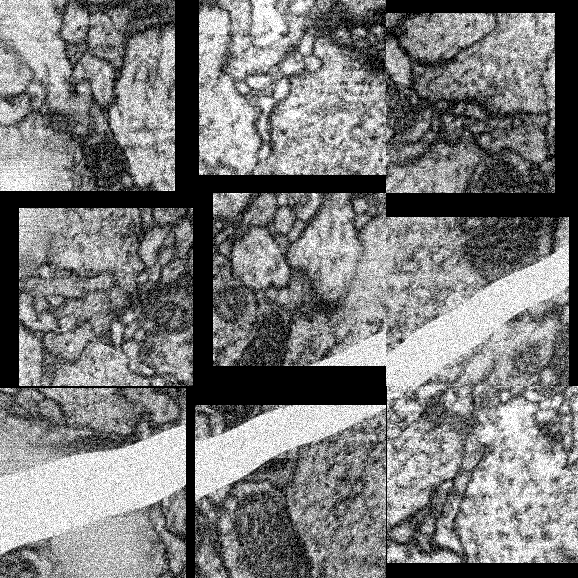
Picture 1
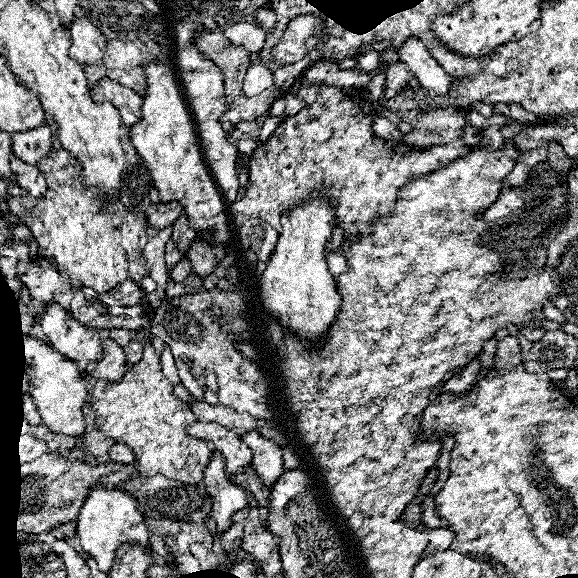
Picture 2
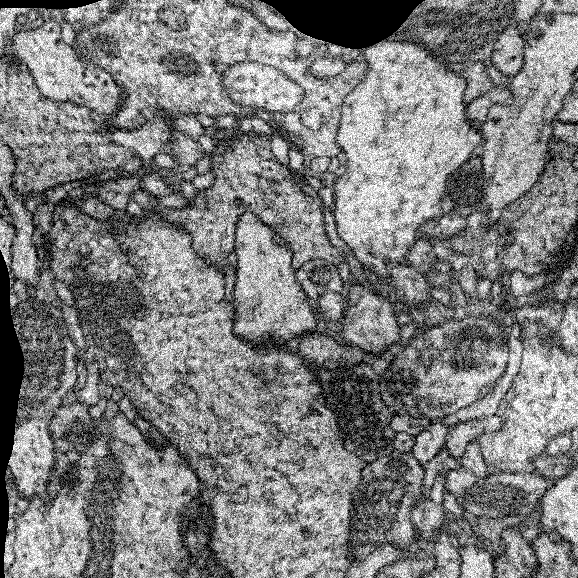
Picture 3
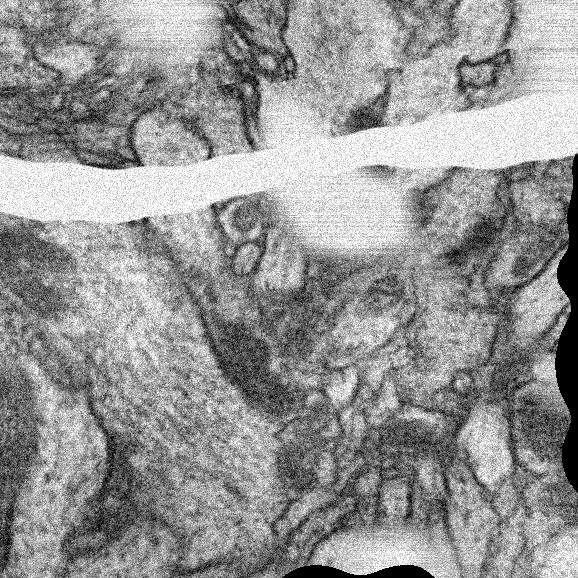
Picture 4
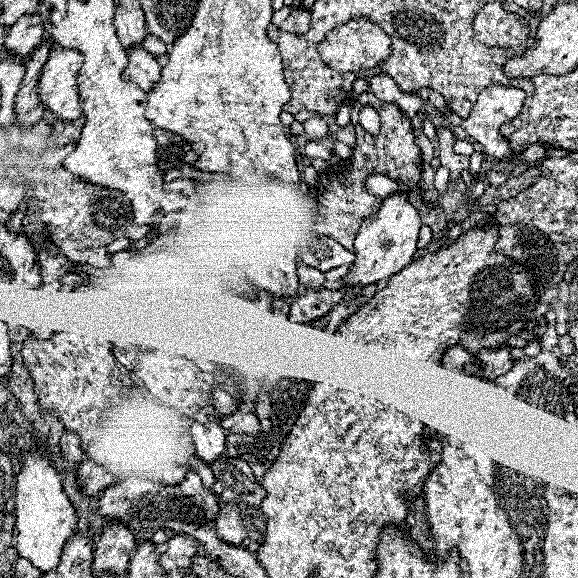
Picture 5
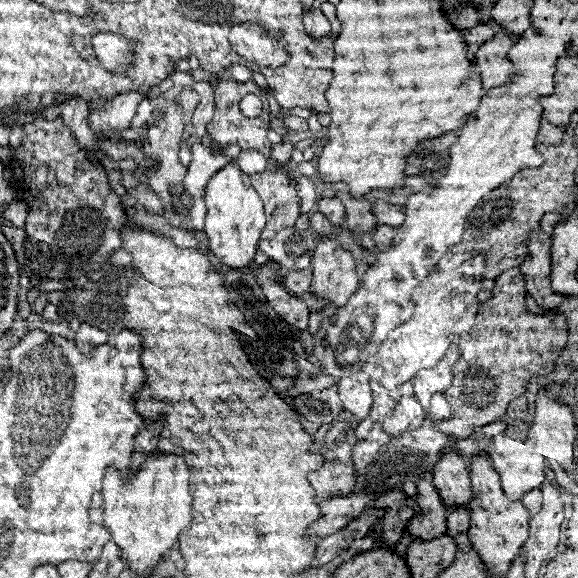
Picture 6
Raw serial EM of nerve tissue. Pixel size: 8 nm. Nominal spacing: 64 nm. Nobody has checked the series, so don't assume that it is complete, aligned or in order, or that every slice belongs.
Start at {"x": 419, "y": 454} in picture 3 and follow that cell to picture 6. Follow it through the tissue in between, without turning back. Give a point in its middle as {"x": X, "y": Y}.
{"x": 356, "y": 398}

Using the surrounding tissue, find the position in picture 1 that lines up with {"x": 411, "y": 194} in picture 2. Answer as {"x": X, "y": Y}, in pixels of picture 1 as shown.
{"x": 391, "y": 187}

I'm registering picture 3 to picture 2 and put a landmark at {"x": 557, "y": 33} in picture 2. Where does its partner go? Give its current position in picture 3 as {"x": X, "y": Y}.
{"x": 26, "y": 103}

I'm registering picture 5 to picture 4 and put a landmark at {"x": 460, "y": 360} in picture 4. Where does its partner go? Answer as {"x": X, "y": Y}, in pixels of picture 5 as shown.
{"x": 72, "y": 418}

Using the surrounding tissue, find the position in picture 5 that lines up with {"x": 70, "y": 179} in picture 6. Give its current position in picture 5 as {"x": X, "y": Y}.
{"x": 541, "y": 201}

